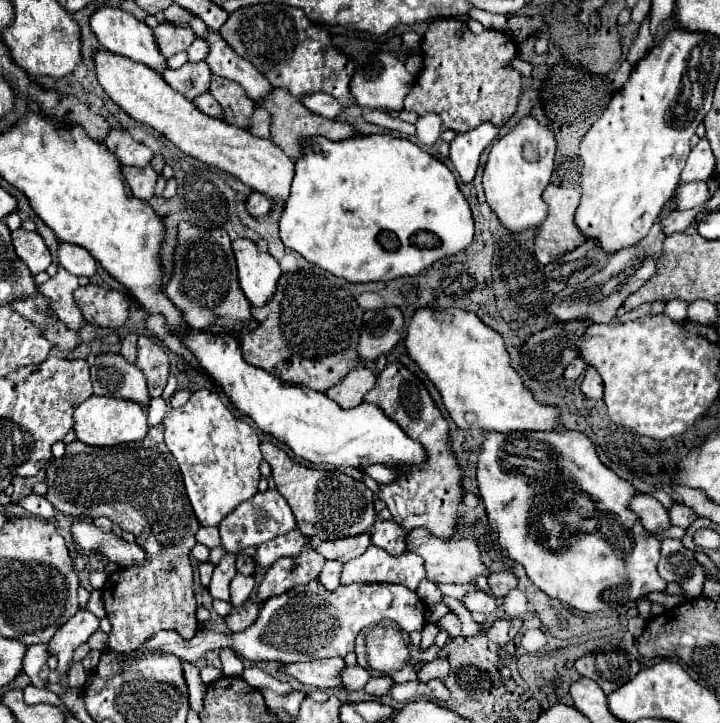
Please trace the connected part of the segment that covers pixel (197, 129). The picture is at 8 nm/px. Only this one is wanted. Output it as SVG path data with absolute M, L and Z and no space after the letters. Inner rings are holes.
M100 50L94 56L94 64L100 86L130 118L152 126L184 154L236 176L248 188L264 194L270 200L276 200L282 206L286 204L294 176L294 160L284 156L284 152L280 152L272 140L256 138L224 120L204 116L204 112L200 112L194 102L172 90L164 78L146 64L132 62L124 56L114 56L106 50Z

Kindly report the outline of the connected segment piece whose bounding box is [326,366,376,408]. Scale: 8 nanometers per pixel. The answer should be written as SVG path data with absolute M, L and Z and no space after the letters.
M352 368L352 372L348 372L348 376L326 390L326 394L342 408L356 408L358 404L362 404L366 392L370 392L370 388L376 386L376 374L370 368Z

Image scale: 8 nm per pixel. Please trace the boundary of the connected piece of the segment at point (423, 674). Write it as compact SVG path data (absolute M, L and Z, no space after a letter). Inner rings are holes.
M438 658L434 660L434 662L428 662L422 670L420 670L420 674L418 674L418 680L420 682L430 682L430 680L434 680L434 678L444 678L448 674L448 666L446 664L438 664Z

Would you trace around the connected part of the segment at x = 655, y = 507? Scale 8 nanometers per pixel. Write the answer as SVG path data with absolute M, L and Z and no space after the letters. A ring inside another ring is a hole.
M642 494L642 496L632 498L630 508L638 514L642 526L650 534L664 532L664 530L668 530L672 526L670 520L668 520L668 508L664 508L656 498L652 498L648 494Z

